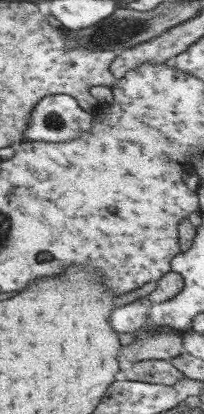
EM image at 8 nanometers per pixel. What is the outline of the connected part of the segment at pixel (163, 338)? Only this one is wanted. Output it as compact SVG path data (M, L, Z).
M167 330L155 336L135 338L126 346L121 345L119 359L126 363L152 359L168 361L182 353L182 333Z

